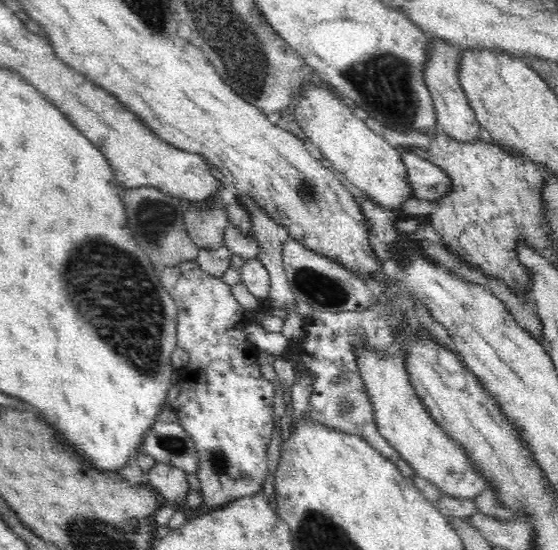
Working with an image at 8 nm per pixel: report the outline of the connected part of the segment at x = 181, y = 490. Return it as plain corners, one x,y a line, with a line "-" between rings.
156,462
148,470
148,484
159,493
164,504
171,504
174,508
183,507
190,487
185,475
184,470

